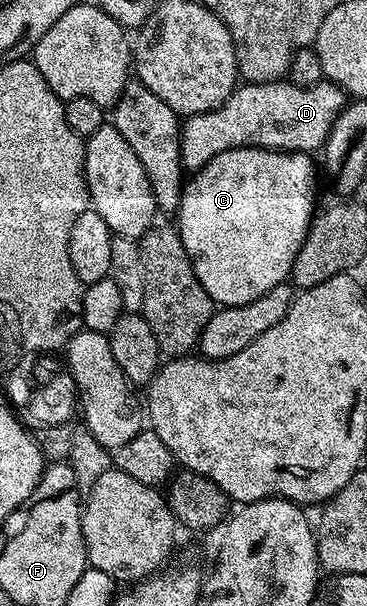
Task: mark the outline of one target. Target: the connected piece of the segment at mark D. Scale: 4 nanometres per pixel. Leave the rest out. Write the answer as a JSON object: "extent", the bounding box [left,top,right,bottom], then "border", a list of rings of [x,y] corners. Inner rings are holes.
{"extent":[180,79,348,171],"border":[[[290,79],[269,81],[268,83],[242,83],[233,89],[216,107],[207,113],[196,113],[187,116],[181,122],[182,138],[180,139],[180,155],[182,168],[186,171],[197,171],[216,155],[229,149],[277,149],[284,153],[309,153],[321,150],[330,134],[334,121],[348,104],[348,94],[345,89],[334,85],[331,81],[321,80],[316,85],[299,85]]]}

